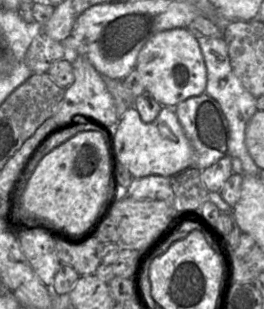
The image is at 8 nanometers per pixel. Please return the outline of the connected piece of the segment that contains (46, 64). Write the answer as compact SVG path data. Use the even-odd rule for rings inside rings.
M40 33L36 36L25 55L25 64L32 73L47 73L51 64L64 59L65 50L61 42Z

